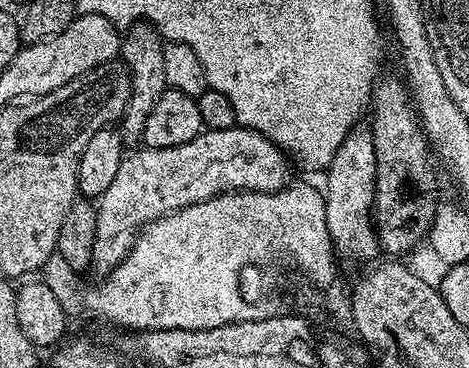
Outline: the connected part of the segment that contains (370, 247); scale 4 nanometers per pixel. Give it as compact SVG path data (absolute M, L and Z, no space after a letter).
M364 124L355 125L354 131L344 138L340 144L340 150L332 158L330 167L325 169L326 184L324 183L324 195L326 197L326 213L328 214L328 234L334 244L335 253L347 256L350 260L374 260L380 256L378 233L372 223L374 210L374 183L376 182L376 154L374 153L374 133Z

